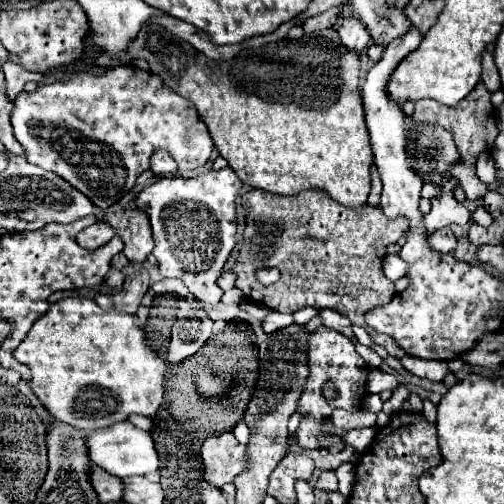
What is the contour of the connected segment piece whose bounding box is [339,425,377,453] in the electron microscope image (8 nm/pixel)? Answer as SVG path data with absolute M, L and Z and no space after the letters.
M371 425L371 427L365 427L365 429L349 429L349 431L343 431L339 437L341 437L341 441L343 441L345 445L349 445L349 447L353 447L355 451L361 453L361 451L365 451L365 449L369 447L369 443L373 441L375 431L377 431L377 427Z

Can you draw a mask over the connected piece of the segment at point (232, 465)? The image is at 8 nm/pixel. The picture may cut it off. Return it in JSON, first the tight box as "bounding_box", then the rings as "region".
{"bounding_box":[201,431,247,489],"region":[[[231,431],[207,437],[201,447],[201,457],[205,481],[215,489],[221,489],[223,483],[231,483],[235,475],[247,469],[247,445],[239,443]]]}

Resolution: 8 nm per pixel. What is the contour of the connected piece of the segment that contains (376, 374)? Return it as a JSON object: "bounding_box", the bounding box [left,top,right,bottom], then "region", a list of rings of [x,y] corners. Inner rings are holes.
{"bounding_box":[367,367,399,393],"region":[[[377,367],[369,369],[367,391],[371,391],[371,393],[381,393],[381,391],[385,391],[385,389],[393,391],[397,385],[399,385],[399,381],[397,381],[397,377],[395,377],[393,373],[387,373],[387,371],[377,369]]]}

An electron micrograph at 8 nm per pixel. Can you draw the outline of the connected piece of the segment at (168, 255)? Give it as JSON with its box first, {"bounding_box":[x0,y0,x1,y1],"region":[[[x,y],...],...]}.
{"bounding_box":[137,167,243,303],"region":[[[231,167],[221,171],[207,171],[197,177],[163,177],[153,185],[145,187],[137,195],[137,205],[145,213],[149,213],[153,237],[157,239],[157,253],[153,253],[159,261],[159,271],[167,279],[181,279],[183,283],[191,281],[191,293],[205,303],[219,303],[223,289],[217,285],[219,275],[223,273],[225,263],[229,261],[235,243],[237,243],[237,211],[235,197],[241,191],[243,183],[235,175]]]}

